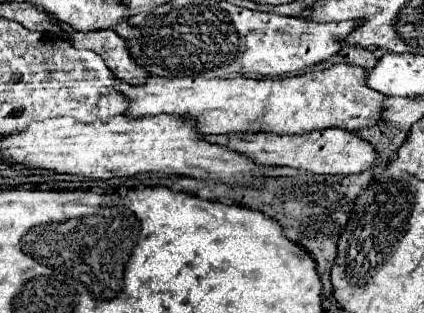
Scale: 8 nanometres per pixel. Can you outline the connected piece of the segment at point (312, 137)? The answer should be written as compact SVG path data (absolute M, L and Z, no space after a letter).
M329 127L321 131L311 131L303 135L269 135L269 133L227 133L227 135L209 135L211 143L225 145L233 151L245 153L255 163L261 165L287 165L295 169L307 169L325 175L349 175L349 173L363 173L367 171L379 151L373 143L361 139L353 131L343 131L339 127Z

